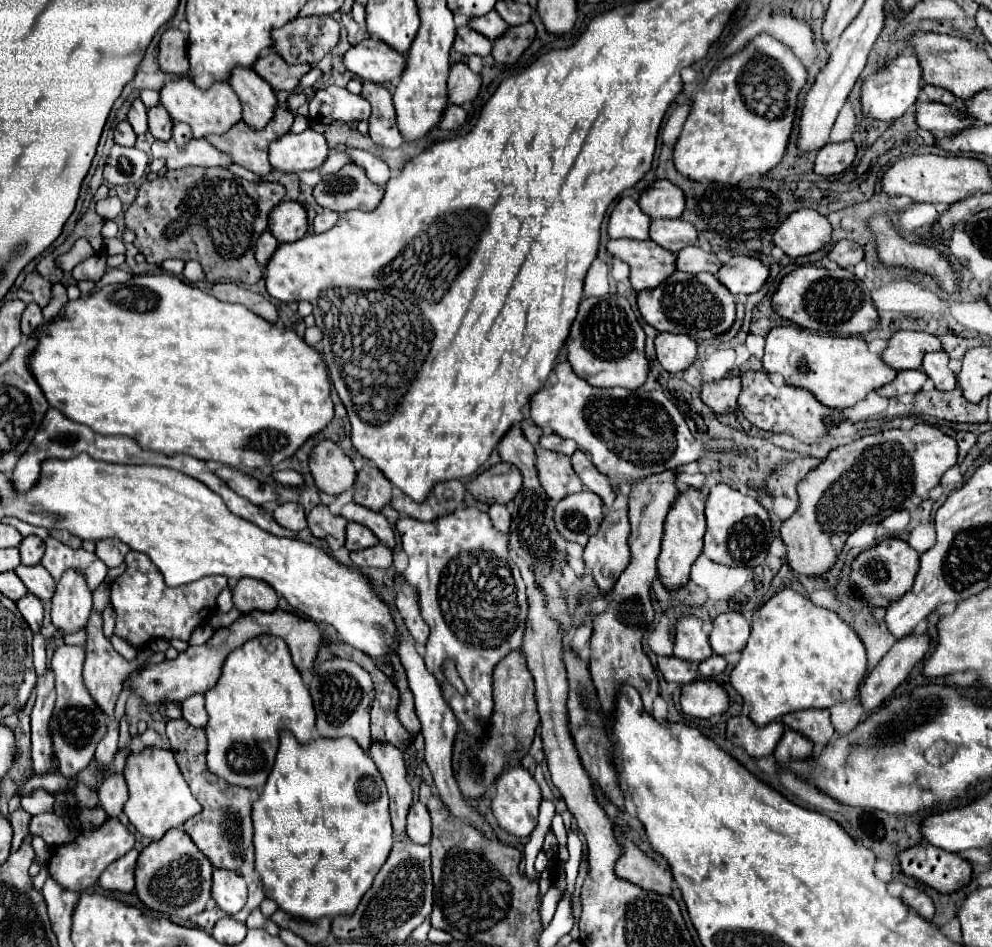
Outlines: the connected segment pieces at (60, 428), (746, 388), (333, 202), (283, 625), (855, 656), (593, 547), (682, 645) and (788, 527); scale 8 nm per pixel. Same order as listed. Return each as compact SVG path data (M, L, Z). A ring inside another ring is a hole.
M49 407L49 411L45 413L43 417L43 423L41 427L37 429L35 433L35 439L31 441L29 449L21 455L17 467L13 469L13 473L9 475L11 479L11 485L19 491L19 493L25 493L29 491L37 481L39 481L39 473L41 473L41 463L45 459L71 459L71 457L77 457L79 453L89 453L93 459L97 461L105 461L105 463L119 463L119 465L159 465L159 467L169 467L169 469L175 469L175 471L181 471L189 477L195 477L197 481L205 483L211 491L219 493L223 499L225 499L225 505L231 513L259 525L261 529L273 533L273 535L279 535L279 537L297 537L297 533L289 531L289 529L283 529L269 511L265 509L259 509L255 507L253 503L249 503L245 497L239 497L237 493L233 493L233 489L229 489L225 485L225 481L221 481L211 469L207 471L207 463L201 461L201 459L193 459L189 455L165 455L165 453L157 453L157 451L149 451L149 449L141 449L133 439L129 437L103 437L103 435L97 435L93 433L93 429L81 425L81 423L75 423L75 421L69 421L61 411L57 411L55 407Z
M745 371L741 379L743 379L743 391L739 395L739 411L759 429L765 429L771 433L787 433L811 445L825 439L829 429L845 421L841 409L829 409L821 405L807 389L793 387L787 383L773 385L769 373L765 371Z
M349 163L341 171L325 175L313 189L313 197L321 207L347 213L351 209L373 211L379 205L383 193L379 185L367 179L363 167Z
M279 609L273 611L273 613L251 611L247 615L241 615L233 625L229 625L225 629L217 629L207 643L197 645L197 647L187 647L187 651L179 653L177 659L163 661L159 665L149 665L141 673L133 673L129 685L147 703L163 703L163 701L181 703L195 693L203 695L219 681L225 657L233 649L241 647L245 641L249 641L253 637L259 637L259 635L275 635L275 637L281 637L283 641L287 641L289 653L293 657L293 665L299 671L311 671L313 669L317 649L321 647L321 637L325 637L325 633L321 633L321 629L313 621L299 619L299 617L295 617L287 611L279 611Z
M783 589L753 615L751 637L743 649L741 661L731 671L731 685L741 693L745 703L751 703L749 717L757 725L767 725L769 721L793 711L829 709L853 699L865 679L865 673L867 653L857 633L841 621L837 613L813 605L805 595L799 595L793 589Z
M619 509L603 519L599 533L593 535L585 547L583 561L601 593L609 593L613 589L617 577L631 561L629 533L627 509Z
M689 615L681 617L675 627L675 657L691 663L701 663L713 655L709 635L703 629L703 621Z
M919 423L909 431L881 431L833 449L827 459L817 469L813 469L805 477L805 481L801 481L801 485L797 487L801 507L781 525L781 539L787 545L789 567L797 575L825 575L835 565L835 559L843 551L849 533L853 533L861 523L879 523L895 511L915 509L929 497L929 491L939 485L943 473L953 465L957 465L957 441L941 433L937 427L925 423Z

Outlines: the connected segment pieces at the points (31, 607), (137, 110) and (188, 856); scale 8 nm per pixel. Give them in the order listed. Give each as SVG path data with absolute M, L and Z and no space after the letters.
M27 593L25 597L21 597L17 601L17 607L19 607L23 619L29 623L31 631L39 633L41 623L43 623L43 605L41 605L41 601L37 597L33 597L31 593Z
M135 99L129 113L127 113L127 121L131 123L131 127L135 129L137 135L147 133L147 107L141 103L141 99Z
M181 827L169 829L163 839L153 841L141 851L135 871L135 893L153 911L191 919L205 909L211 897L211 873L211 861L197 849L187 833Z

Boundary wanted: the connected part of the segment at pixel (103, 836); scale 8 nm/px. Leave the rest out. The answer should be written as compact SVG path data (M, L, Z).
M107 819L99 829L81 831L79 837L73 843L59 845L57 855L53 855L51 861L49 861L51 875L61 887L75 891L75 893L83 893L87 887L97 883L99 875L105 871L105 867L109 863L113 863L115 859L119 859L127 851L131 851L133 843L135 843L133 835L127 831L125 825L121 825L119 819Z

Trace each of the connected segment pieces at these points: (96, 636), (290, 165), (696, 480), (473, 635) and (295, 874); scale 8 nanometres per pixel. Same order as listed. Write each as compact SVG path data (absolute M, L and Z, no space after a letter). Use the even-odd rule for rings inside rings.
M91 613L89 621L87 621L87 659L85 659L85 671L83 671L83 677L85 677L85 687L89 689L89 695L93 697L93 701L97 701L99 709L103 709L103 713L107 715L113 715L113 709L115 709L115 701L123 689L123 681L127 675L131 675L133 671L141 664L138 663L138 659L134 660L134 663L129 663L127 659L123 659L109 643L109 639L103 635L103 619L99 613Z
M305 129L303 133L285 133L269 147L269 161L277 171L299 173L317 169L325 163L329 153L325 135Z
M696 462L681 466L679 473L676 475L679 481L679 489L685 492L688 488L703 489L707 485L707 475L701 473ZM689 469L689 471L687 471Z
M459 507L455 513L429 523L401 517L397 523L397 531L401 535L403 551L409 555L409 565L403 571L403 577L407 583L419 589L421 615L431 627L427 653L423 657L425 665L439 679L445 699L459 719L461 727L473 737L483 737L493 711L491 651L507 651L507 635L523 635L525 621L525 583L521 579L519 567L515 563L511 565L507 535L493 529L489 515L475 507ZM445 659L457 661L457 671L467 685L467 695L459 695L449 683L445 683L445 677L441 677L441 663Z
M283 731L275 765L261 797L253 803L253 827L255 869L261 875L265 897L273 899L291 917L303 921L353 915L393 845L385 781L369 753L349 737L319 737L309 745L301 745L289 731Z

